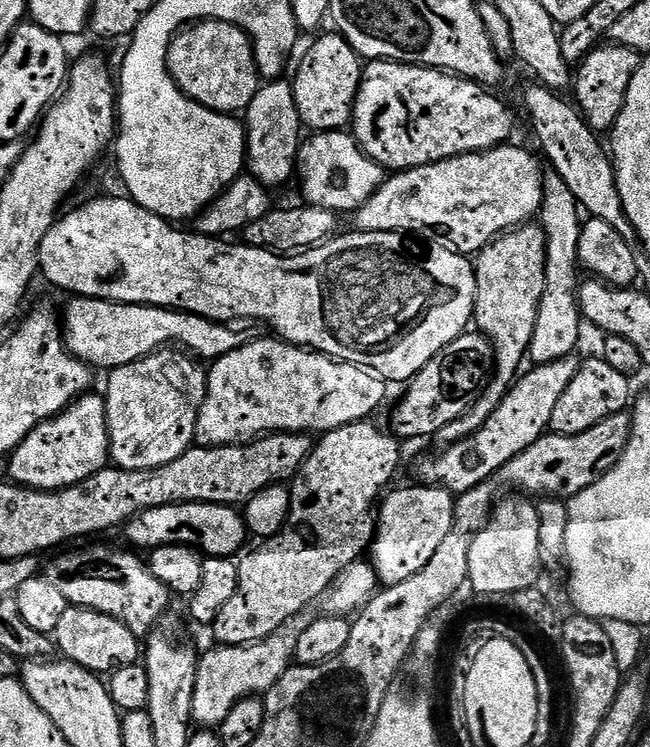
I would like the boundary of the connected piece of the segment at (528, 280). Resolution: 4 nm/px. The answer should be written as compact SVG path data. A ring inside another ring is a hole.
M529 222L505 232L479 252L475 257L474 267L476 269L474 324L492 341L494 379L484 387L484 393L463 414L454 418L454 422L446 422L446 426L442 426L442 430L436 432L434 440L435 443L440 443L440 446L457 444L470 434L482 430L490 414L498 410L502 398L512 387L518 373L525 367L528 347L534 338L534 322L546 282L544 231L540 229L539 223Z

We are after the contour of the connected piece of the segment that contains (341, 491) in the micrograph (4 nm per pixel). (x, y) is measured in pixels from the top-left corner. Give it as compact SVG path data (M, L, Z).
M368 420L347 424L325 432L315 441L312 453L306 458L290 481L288 498L288 520L276 536L269 536L261 548L256 548L245 560L239 561L238 594L218 614L211 624L210 632L216 635L215 643L223 646L257 644L267 636L273 636L283 624L301 615L312 603L319 601L328 587L341 576L349 566L355 564L369 551L374 535L373 529L364 525L368 511L381 499L380 488L387 489L396 471L400 468L400 444L391 431L379 428Z

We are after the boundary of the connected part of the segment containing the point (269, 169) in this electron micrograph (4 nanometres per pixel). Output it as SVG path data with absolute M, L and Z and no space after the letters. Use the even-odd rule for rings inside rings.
M272 78L261 83L246 111L246 172L269 190L280 188L296 176L296 155L302 143L302 125L287 79Z

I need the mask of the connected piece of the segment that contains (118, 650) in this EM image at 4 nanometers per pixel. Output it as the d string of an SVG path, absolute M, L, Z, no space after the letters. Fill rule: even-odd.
M69 607L54 633L59 655L97 674L111 674L122 666L137 663L142 656L141 641L118 618L110 618L89 608Z

